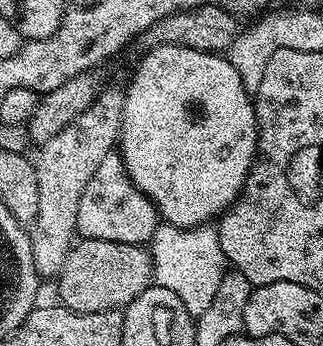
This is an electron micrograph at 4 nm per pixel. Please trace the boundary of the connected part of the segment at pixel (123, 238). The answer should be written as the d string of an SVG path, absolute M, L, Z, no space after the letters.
M119 152L108 153L98 171L94 171L90 183L86 183L86 191L82 191L82 199L78 203L77 234L81 238L106 239L110 243L147 246L157 224L155 203L132 182Z

